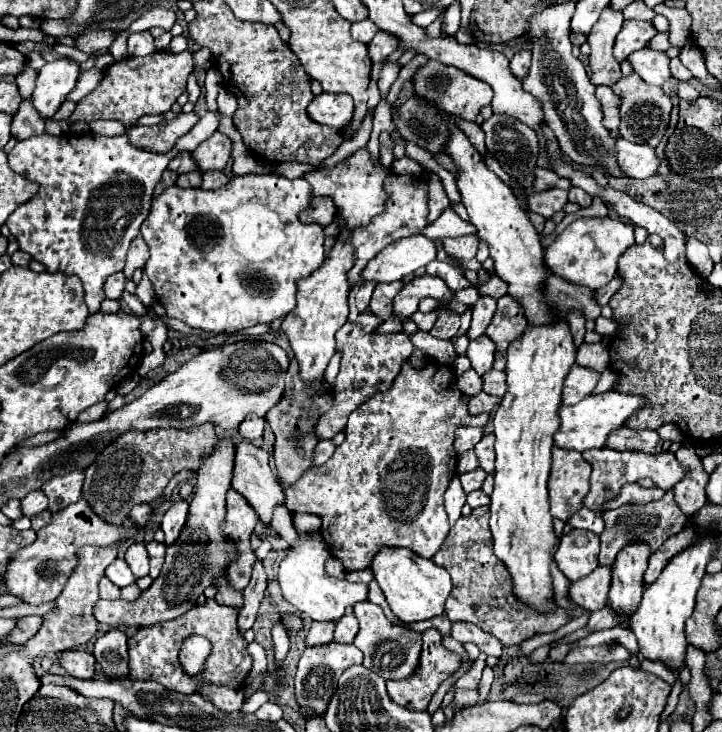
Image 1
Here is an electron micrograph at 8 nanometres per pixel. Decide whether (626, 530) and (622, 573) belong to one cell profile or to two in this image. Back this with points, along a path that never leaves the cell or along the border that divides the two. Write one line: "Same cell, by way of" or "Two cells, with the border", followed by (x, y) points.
Two cells, with the border (610, 567), (616, 560), (617, 554), (624, 547), (628, 547), (629, 544), (645, 543), (654, 551)

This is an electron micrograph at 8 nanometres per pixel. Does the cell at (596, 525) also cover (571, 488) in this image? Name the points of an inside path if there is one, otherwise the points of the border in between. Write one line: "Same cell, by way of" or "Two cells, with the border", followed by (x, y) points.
Two cells, with the border (568, 523), (570, 517), (573, 516), (575, 512), (578, 512), (581, 508), (584, 507)

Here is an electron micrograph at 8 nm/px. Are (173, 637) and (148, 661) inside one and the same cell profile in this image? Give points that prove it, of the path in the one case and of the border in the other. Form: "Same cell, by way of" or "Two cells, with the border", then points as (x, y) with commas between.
Same cell, by way of (160, 648)

